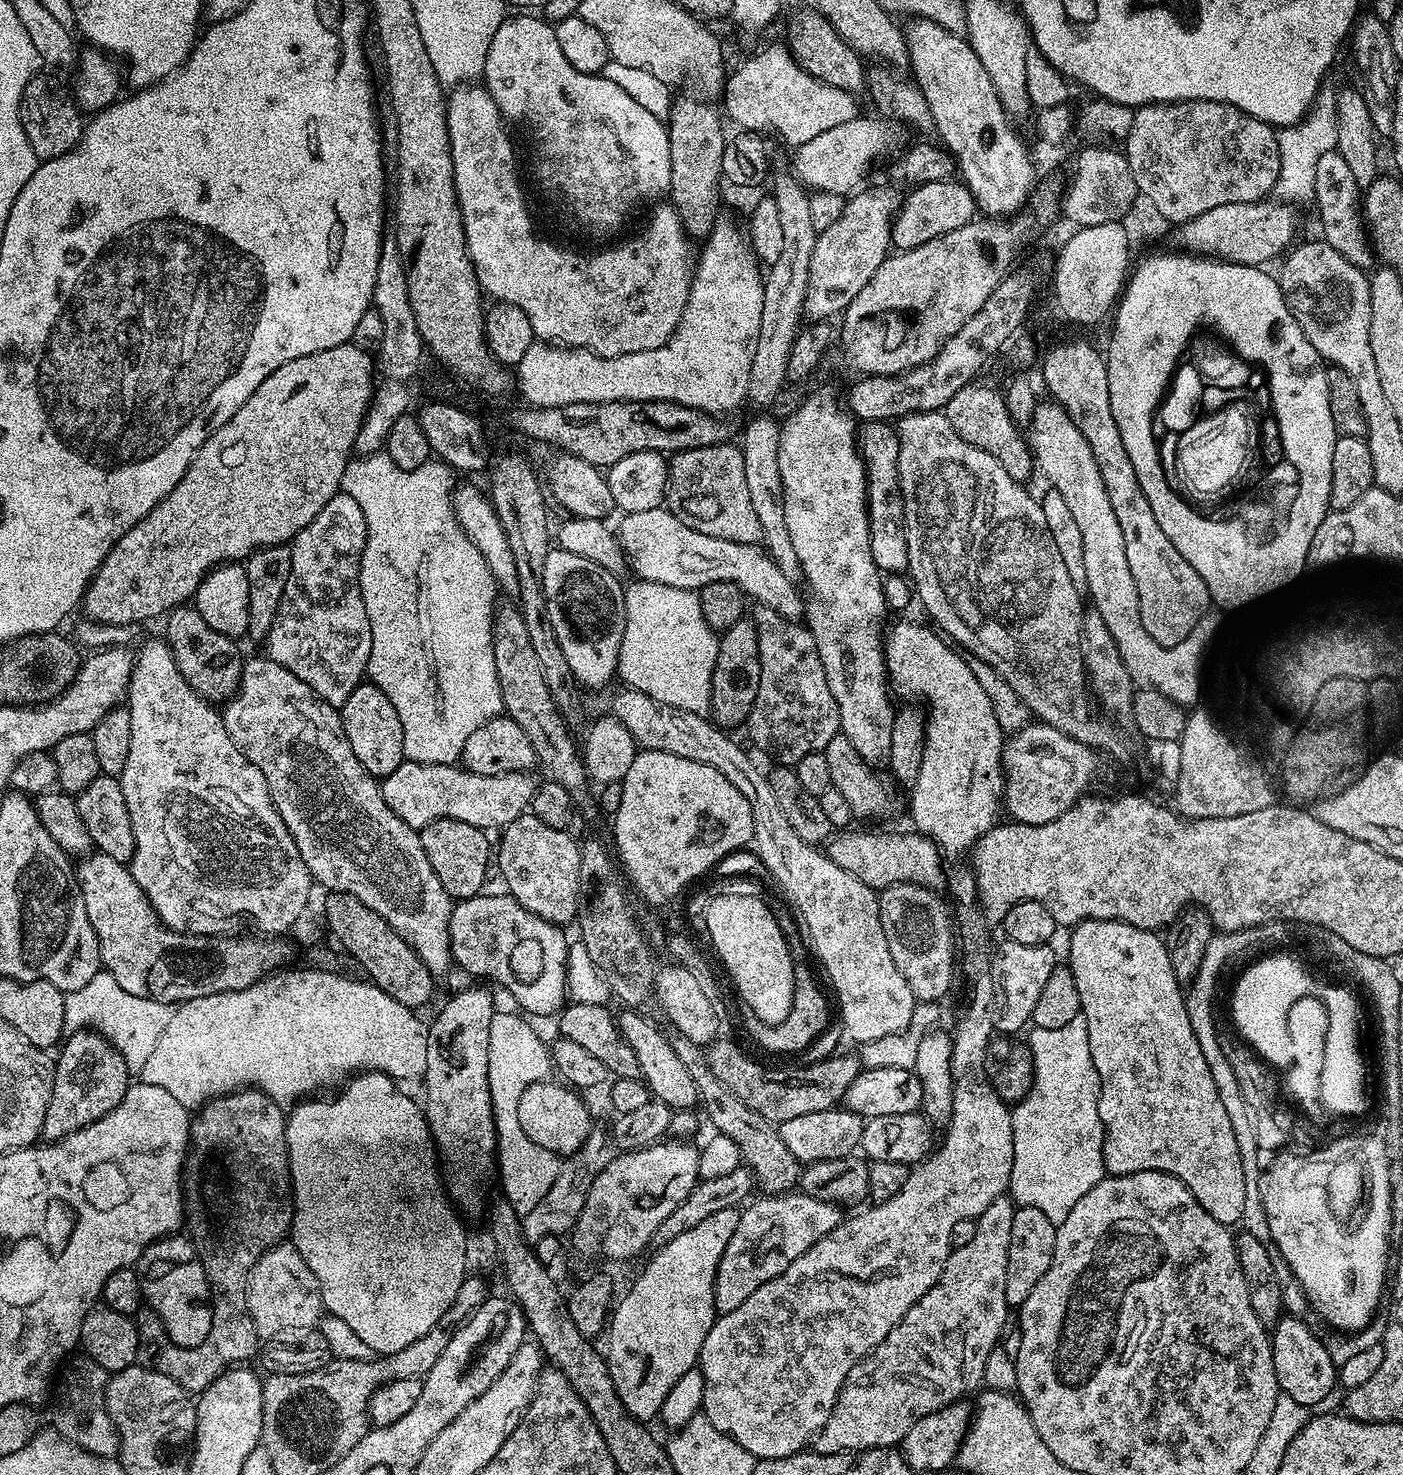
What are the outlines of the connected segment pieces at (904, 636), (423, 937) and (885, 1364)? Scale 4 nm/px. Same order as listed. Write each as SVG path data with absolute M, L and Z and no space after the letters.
M904 620L887 629L884 660L888 663L891 691L897 697L917 696L920 700L928 700L922 770L918 770L918 782L910 790L912 820L916 823L913 825L918 832L930 837L941 853L948 855L949 852L952 856L959 852L967 853L980 837L996 827L996 815L1002 812L1004 798L1003 759L1006 732L1000 726L986 690L982 690L982 682L974 678L971 663L963 658L965 659L935 627L927 628L924 624Z
M263 655L260 656L254 657L253 660L251 658L245 659L242 678L240 679L239 688L236 689L236 695L223 705L224 725L230 734L230 738L234 738L234 742L246 754L246 758L250 762L254 762L254 766L258 766L258 770L262 770L274 806L278 810L282 822L290 830L290 834L302 854L302 862L306 862L313 881L317 885L325 884L325 889L328 890L354 894L356 898L366 902L366 906L370 906L370 910L382 914L382 918L386 918L386 922L390 922L390 926L411 946L418 954L418 958L422 958L422 962L430 969L433 977L440 978L440 975L448 967L453 967L454 964L450 930L448 929L454 901L442 886L442 882L438 882L438 874L434 874L434 866L430 866L430 858L426 858L426 850L422 850L419 831L410 827L406 822L402 822L402 818L398 818L398 814L394 814L394 810L386 802L377 777L370 775L366 770L366 766L362 766L362 762L358 762L354 750L350 750L350 738L346 738L346 730L342 726L339 711L331 708L321 696L317 696L314 690L310 690L310 686L306 686L306 682L302 682L302 678L290 674L290 670L286 670L278 662L269 660Z
M1002 1195L996 1198L994 1202L990 1202L990 1206L986 1206L986 1210L982 1210L982 1214L976 1217L974 1239L971 1242L966 1242L966 1246L961 1248L953 1247L952 1252L948 1255L946 1266L935 1277L932 1289L922 1299L917 1300L914 1306L910 1306L910 1310L904 1315L902 1322L898 1326L894 1326L894 1330L890 1330L890 1334L886 1334L886 1338L867 1358L858 1361L854 1370L850 1370L850 1374L844 1383L844 1389L836 1400L836 1405L826 1422L826 1426L816 1435L815 1451L825 1456L826 1454L838 1454L846 1451L865 1452L867 1448L892 1448L903 1441L905 1434L910 1430L910 1426L914 1426L914 1422L918 1422L923 1416L931 1412L939 1412L940 1409L946 1408L950 1404L963 1401L968 1398L964 1396L970 1395L976 1387L979 1389L983 1385L986 1358L990 1358L993 1348L1001 1343L1000 1335L1004 1332L1004 1323L1007 1322L1008 1312L1010 1312L1010 1305L1006 1302L1006 1262L1010 1250L1010 1229L1014 1222L1016 1210L1017 1205L1007 1195Z

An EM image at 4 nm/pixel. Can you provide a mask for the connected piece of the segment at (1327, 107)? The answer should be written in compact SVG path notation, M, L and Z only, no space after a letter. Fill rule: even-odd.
M1323 93L1303 122L1286 127L1288 136L1284 136L1284 151L1280 153L1280 177L1274 192L1275 195L1280 195L1277 197L1281 201L1291 202L1293 205L1309 203L1315 194L1315 167L1318 166L1318 160L1326 151L1337 147L1335 95Z

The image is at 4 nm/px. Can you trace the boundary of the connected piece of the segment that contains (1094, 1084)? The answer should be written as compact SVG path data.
M1082 1014L1071 1018L1070 1022L1067 1022L1066 1026L1062 1026L1061 1029L1033 1027L1028 1034L1026 1042L1032 1054L1032 1089L1024 1095L1023 1100L1019 1101L1011 1109L1012 1133L1014 1134L1014 1166L1010 1174L1008 1192L1011 1199L1019 1207L1042 1210L1042 1214L1046 1214L1046 1218L1050 1218L1050 1222L1060 1225L1062 1222L1066 1222L1070 1210L1074 1210L1074 1205L1078 1203L1078 1198L1082 1198L1082 1194L1090 1194L1090 1190L1094 1190L1094 1186L1098 1186L1098 1182L1104 1179L1106 1175L1104 1171L1104 1123L1098 1112L1100 1079L1098 1078L1098 1070L1094 1070L1094 1058L1090 1058L1090 1034L1086 1030L1086 1018Z

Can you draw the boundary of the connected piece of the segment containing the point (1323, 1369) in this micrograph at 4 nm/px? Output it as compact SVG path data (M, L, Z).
M1284 1314L1275 1328L1271 1329L1274 1374L1283 1395L1294 1398L1294 1402L1315 1406L1331 1394L1332 1387L1337 1387L1338 1366L1330 1358L1330 1354L1326 1354L1323 1339L1319 1335L1315 1336L1304 1322L1301 1317Z

